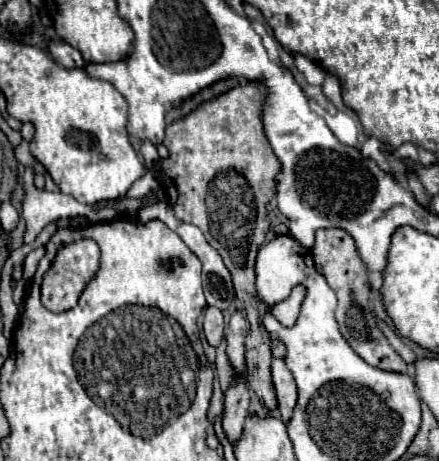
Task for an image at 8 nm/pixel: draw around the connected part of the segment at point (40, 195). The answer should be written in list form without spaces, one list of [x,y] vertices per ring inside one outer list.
[[[26,167],[24,171],[24,203],[22,203],[22,217],[26,221],[26,233],[24,233],[24,243],[26,237],[30,235],[32,239],[36,239],[36,235],[44,229],[44,225],[58,221],[60,217],[76,217],[76,215],[84,215],[88,217],[92,223],[96,221],[112,221],[118,217],[118,211],[114,207],[98,207],[98,205],[82,205],[78,203],[74,197],[64,195],[60,191],[46,191],[46,189],[38,189],[34,185],[34,171],[30,167]]]

